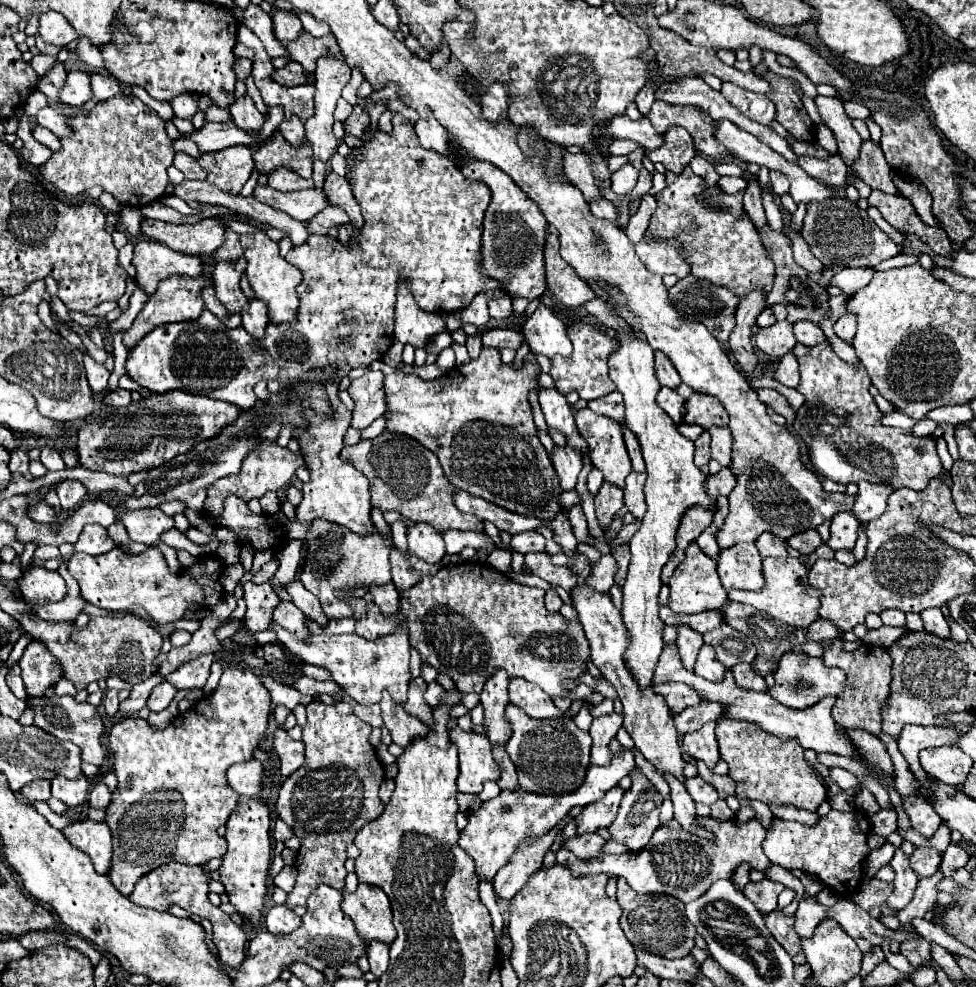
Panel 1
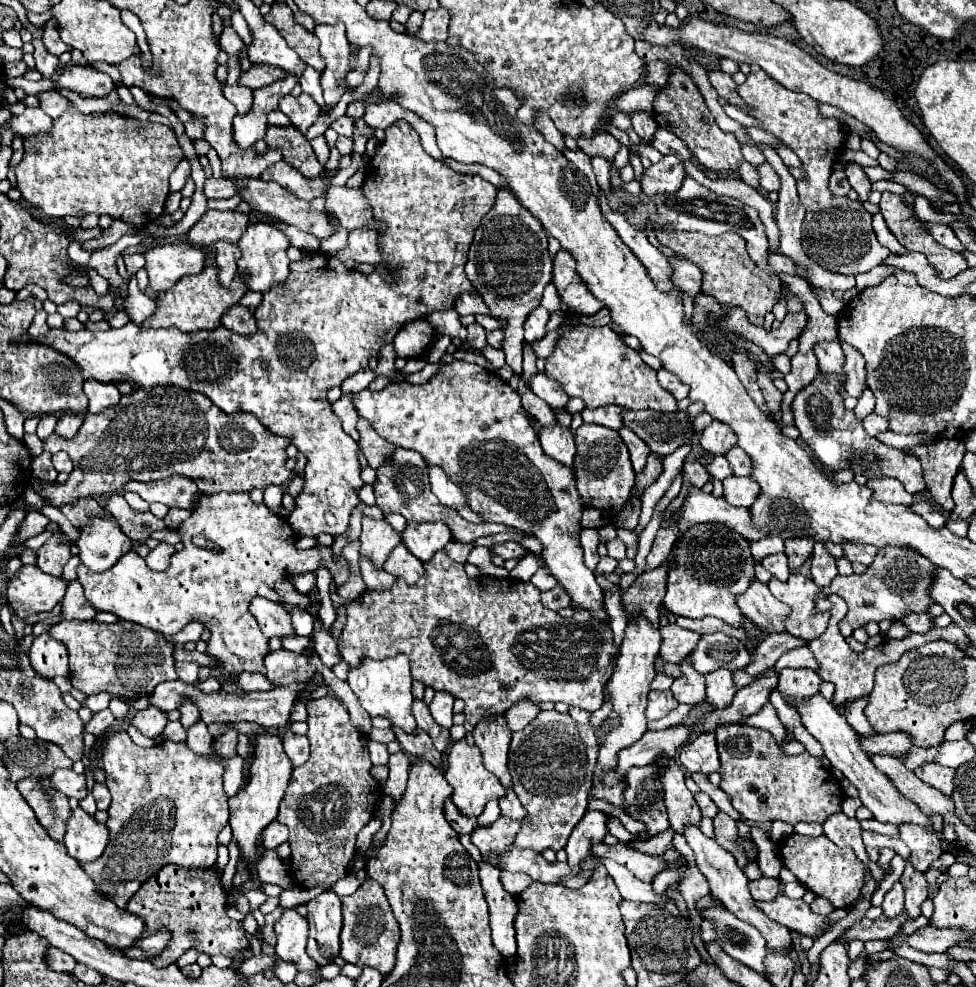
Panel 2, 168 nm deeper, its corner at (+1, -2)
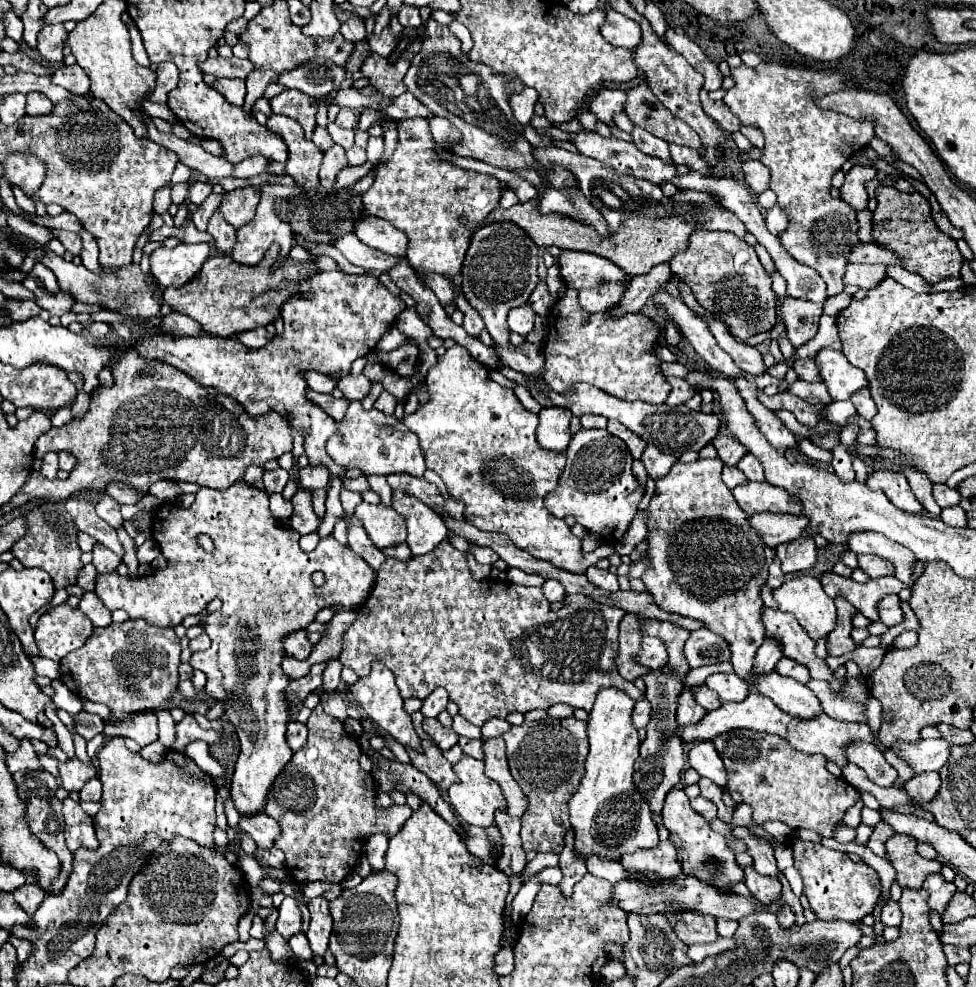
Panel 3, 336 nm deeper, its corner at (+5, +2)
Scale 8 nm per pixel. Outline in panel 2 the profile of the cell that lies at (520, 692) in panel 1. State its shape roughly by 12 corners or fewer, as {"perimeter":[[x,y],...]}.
{"perimeter":[[521,700],[505,714],[511,732],[525,728],[539,706]]}

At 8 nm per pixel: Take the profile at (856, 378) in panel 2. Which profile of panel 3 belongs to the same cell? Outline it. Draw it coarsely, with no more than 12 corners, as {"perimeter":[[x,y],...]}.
{"perimeter":[[867,386],[851,396],[857,414],[867,420],[877,408]]}

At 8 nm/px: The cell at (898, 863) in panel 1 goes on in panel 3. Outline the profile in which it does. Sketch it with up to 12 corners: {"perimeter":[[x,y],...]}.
{"perimeter":[[889,900],[881,910],[885,926],[899,926],[901,910],[895,900]]}

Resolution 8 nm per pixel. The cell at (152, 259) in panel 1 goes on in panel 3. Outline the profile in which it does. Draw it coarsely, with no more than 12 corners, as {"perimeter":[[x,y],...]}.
{"perimeter":[[209,244],[151,252],[161,288],[179,288],[201,270]]}

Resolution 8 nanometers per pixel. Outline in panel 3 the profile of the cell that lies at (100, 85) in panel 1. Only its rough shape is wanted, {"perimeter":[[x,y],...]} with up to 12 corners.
{"perimeter":[[79,64],[59,66],[51,80],[75,94],[89,94],[89,76]]}

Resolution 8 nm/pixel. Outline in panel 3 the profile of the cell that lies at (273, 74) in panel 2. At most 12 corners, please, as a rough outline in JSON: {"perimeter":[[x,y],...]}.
{"perimeter":[[207,58],[201,70],[217,78],[245,80],[249,58]]}

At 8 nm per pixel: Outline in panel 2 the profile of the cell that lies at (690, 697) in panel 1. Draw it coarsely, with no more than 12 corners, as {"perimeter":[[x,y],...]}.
{"perimeter":[[671,690],[649,692],[647,720],[659,720],[679,704]]}

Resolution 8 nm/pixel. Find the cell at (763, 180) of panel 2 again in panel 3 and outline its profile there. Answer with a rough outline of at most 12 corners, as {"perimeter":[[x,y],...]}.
{"perimeter":[[761,160],[743,162],[745,184],[755,194],[769,188],[771,174]]}

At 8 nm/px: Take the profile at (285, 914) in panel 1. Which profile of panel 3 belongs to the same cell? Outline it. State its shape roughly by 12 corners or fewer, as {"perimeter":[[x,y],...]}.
{"perimeter":[[291,896],[279,906],[277,932],[289,940],[301,930],[301,912]]}

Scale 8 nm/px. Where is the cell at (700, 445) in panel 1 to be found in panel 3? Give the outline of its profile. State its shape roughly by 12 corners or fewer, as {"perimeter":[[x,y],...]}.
{"perimeter":[[723,466],[723,482],[735,488],[747,478],[735,466]]}

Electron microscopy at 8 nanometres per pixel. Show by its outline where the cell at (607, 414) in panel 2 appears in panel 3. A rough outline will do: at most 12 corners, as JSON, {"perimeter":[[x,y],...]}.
{"perimeter":[[599,414],[581,416],[583,428],[605,428],[607,418]]}

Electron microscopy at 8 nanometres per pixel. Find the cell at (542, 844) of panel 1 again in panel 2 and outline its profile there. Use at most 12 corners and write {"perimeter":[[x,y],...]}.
{"perimeter":[[557,710],[513,734],[515,846],[565,848],[599,742]]}

